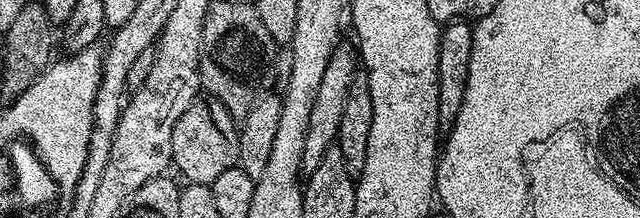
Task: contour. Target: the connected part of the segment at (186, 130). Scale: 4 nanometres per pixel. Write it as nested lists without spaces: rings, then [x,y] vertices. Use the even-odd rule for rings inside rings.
[[[198,96],[182,112],[178,124],[174,124],[172,133],[172,166],[180,169],[179,177],[185,183],[193,182],[211,186],[226,168],[234,168],[240,161],[240,131],[237,119],[222,104],[222,100],[207,96]]]

